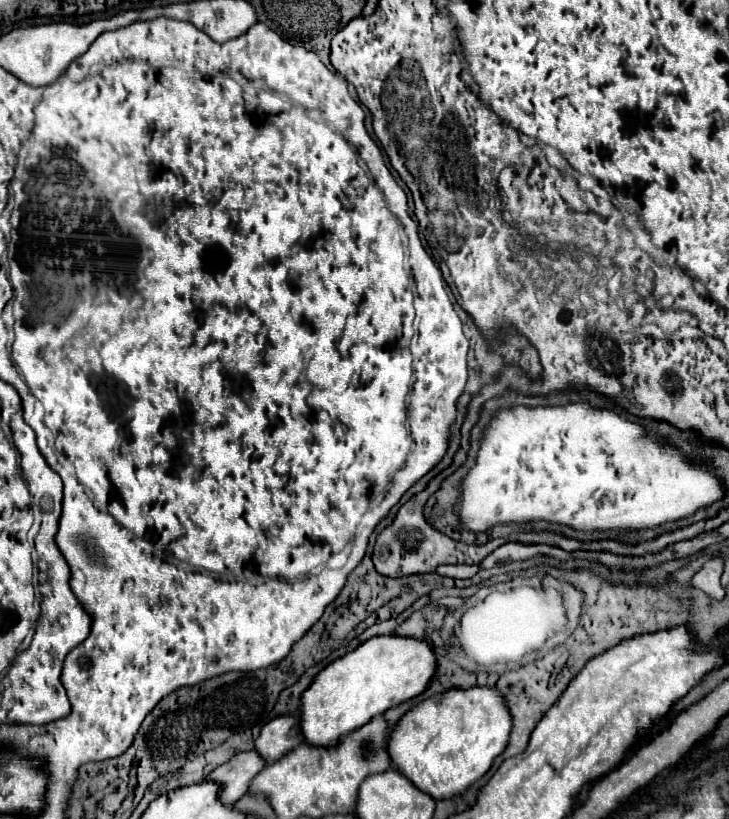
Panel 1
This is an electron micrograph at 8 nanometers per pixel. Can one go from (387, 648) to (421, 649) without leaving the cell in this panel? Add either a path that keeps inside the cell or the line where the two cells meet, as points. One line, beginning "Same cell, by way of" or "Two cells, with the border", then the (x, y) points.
Same cell, by way of (404, 650)

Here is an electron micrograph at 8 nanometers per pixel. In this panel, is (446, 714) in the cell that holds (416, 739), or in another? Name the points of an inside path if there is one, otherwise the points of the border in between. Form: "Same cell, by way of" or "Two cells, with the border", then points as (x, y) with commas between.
Same cell, by way of (433, 729)

